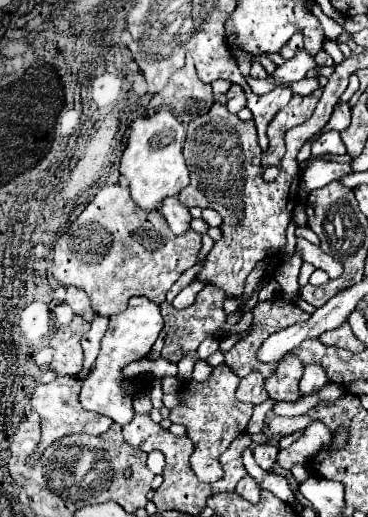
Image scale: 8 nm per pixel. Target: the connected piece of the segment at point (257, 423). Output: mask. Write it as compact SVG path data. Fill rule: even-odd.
M269 399L269 401L265 401L265 403L261 403L261 405L257 405L257 407L255 407L255 413L253 413L253 417L251 417L249 425L247 425L247 431L249 431L251 435L255 435L255 433L261 433L261 431L263 431L263 419L265 419L265 413L267 413L267 411L271 411L275 403L277 403L277 401Z

